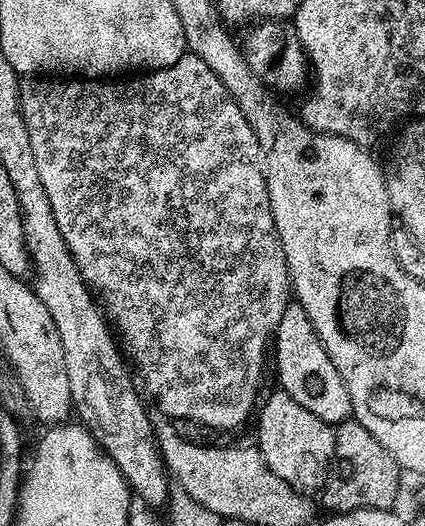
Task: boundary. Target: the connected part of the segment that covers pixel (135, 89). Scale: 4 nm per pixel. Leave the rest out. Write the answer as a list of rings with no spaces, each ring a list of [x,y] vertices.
[[[190,52],[169,68],[127,76],[122,80],[84,80],[79,76],[70,80],[56,80],[51,76],[31,76],[20,85],[19,103],[25,128],[29,132],[29,144],[33,144],[33,160],[41,175],[45,196],[49,196],[51,201],[57,228],[83,281],[103,296],[101,300],[110,321],[116,331],[119,330],[118,335],[133,356],[146,388],[159,404],[159,412],[173,420],[191,419],[207,427],[217,427],[218,430],[234,430],[256,407],[265,368],[265,352],[267,350],[268,353],[270,349],[285,308],[293,300],[285,252],[273,224],[263,153],[253,128],[249,128],[249,120],[245,120],[241,108],[237,108],[225,84],[217,80],[213,68]]]

